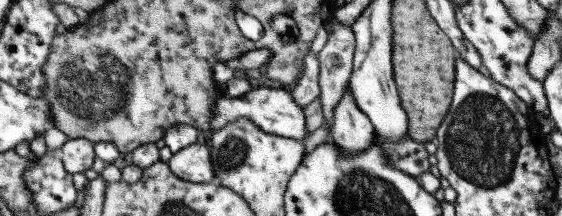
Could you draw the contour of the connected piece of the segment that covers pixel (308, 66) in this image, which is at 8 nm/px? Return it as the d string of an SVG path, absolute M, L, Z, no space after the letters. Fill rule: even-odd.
M310 51L307 52L303 58L301 77L293 89L289 91L299 109L305 108L305 105L309 105L320 94L318 71L319 64L316 55Z

